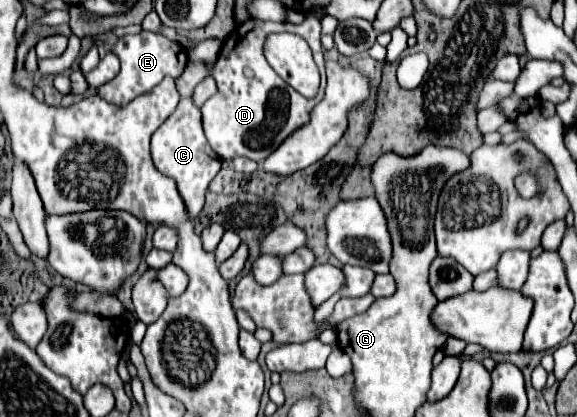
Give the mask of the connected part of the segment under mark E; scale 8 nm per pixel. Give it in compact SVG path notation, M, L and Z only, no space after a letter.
M141 31L139 35L121 37L117 41L117 45L113 45L113 53L121 59L121 71L113 81L99 87L99 97L103 97L109 103L115 103L115 105L125 105L125 103L133 101L135 97L151 91L153 85L161 83L165 75L179 77L188 63L187 53L177 55L175 41L169 41L167 37L155 35L151 31Z

